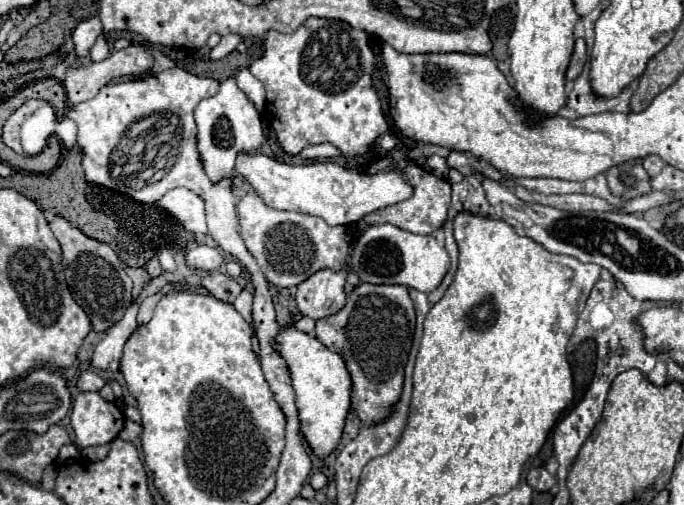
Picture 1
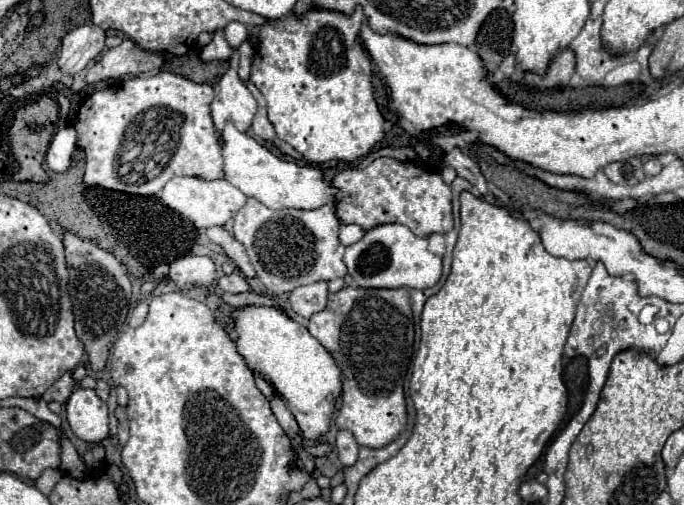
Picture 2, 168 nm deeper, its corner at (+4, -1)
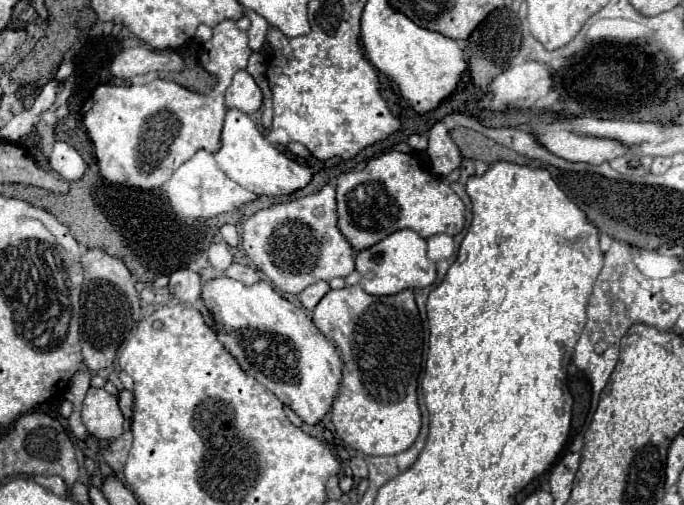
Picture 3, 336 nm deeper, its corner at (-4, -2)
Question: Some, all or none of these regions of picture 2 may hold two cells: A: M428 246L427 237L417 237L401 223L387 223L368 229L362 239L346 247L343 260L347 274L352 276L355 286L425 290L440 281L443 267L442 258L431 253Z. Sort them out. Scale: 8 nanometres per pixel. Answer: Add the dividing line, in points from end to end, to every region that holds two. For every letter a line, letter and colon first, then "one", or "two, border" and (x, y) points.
A: one

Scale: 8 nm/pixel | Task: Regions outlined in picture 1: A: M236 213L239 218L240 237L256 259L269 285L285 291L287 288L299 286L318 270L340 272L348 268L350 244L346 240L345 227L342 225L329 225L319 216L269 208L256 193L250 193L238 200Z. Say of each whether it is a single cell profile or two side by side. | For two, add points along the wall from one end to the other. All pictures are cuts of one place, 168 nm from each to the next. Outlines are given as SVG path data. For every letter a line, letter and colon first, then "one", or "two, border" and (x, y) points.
A: one

